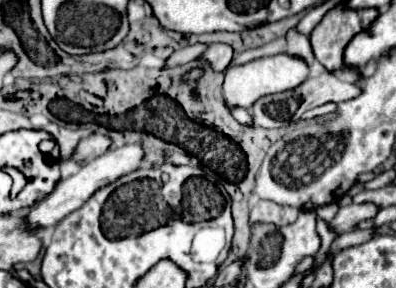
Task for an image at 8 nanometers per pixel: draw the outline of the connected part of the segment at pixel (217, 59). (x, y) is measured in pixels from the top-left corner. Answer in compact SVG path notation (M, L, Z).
M211 43L201 59L203 65L211 65L215 71L225 71L233 61L233 47L227 43Z

